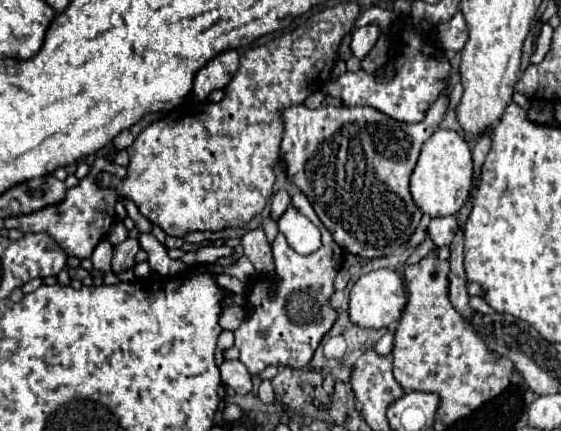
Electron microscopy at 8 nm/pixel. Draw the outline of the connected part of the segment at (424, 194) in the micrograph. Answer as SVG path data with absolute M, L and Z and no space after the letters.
M440 128L422 146L418 164L412 172L410 192L416 206L424 214L430 214L432 218L452 216L468 200L472 190L472 180L474 180L474 166L472 166L472 152L468 142L458 132Z

